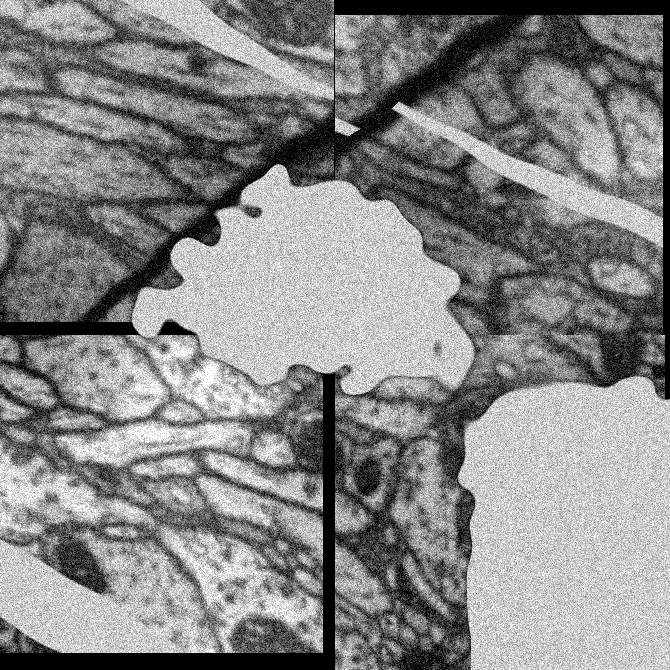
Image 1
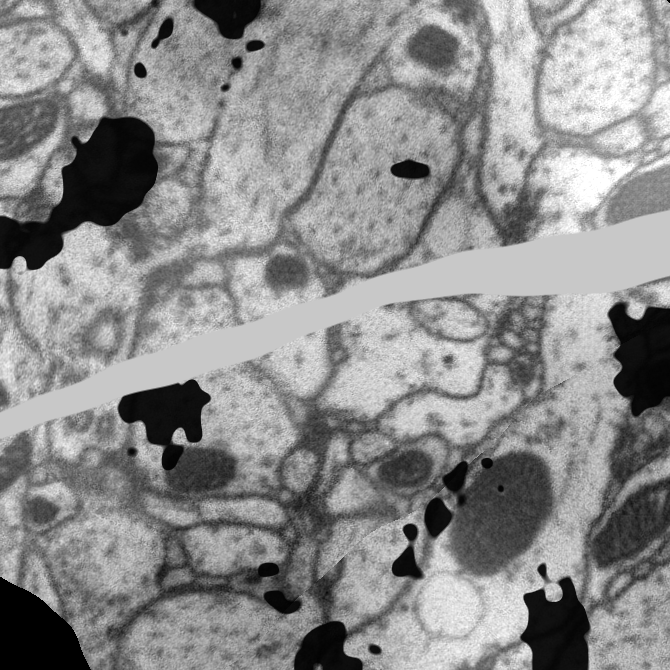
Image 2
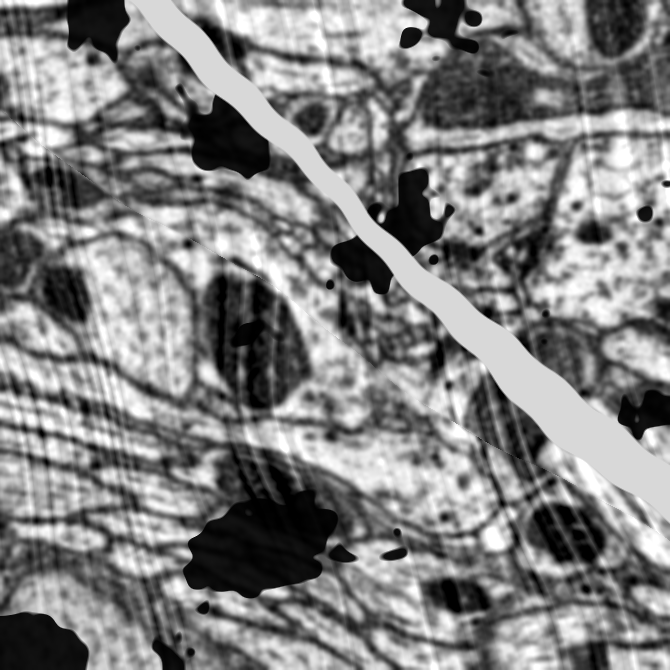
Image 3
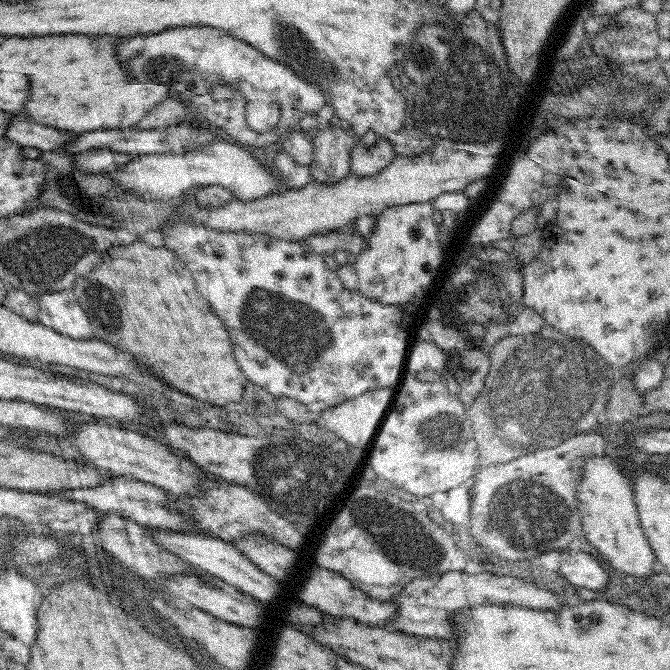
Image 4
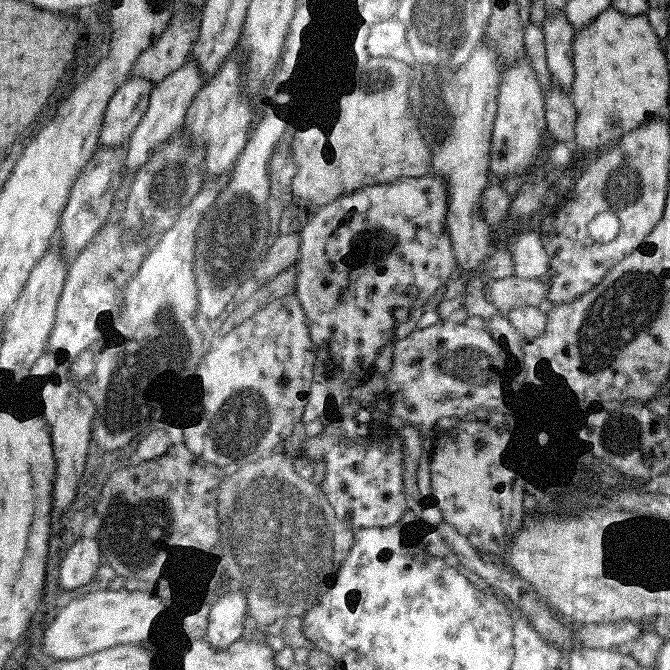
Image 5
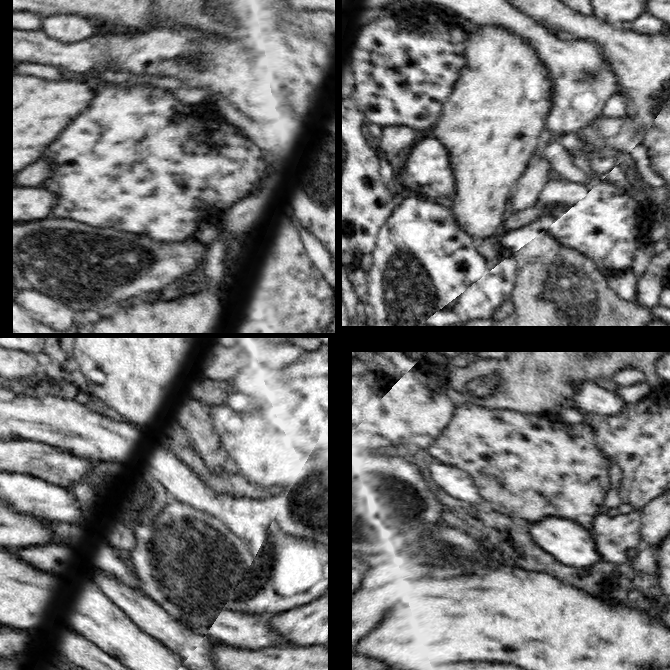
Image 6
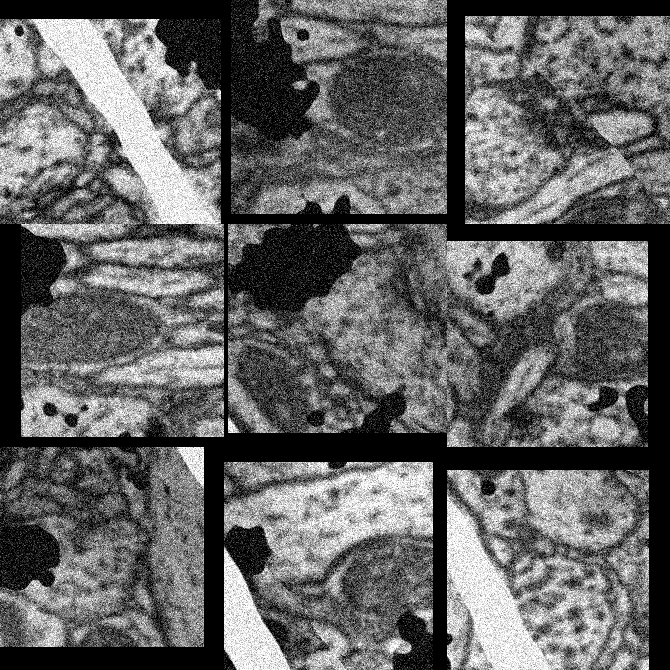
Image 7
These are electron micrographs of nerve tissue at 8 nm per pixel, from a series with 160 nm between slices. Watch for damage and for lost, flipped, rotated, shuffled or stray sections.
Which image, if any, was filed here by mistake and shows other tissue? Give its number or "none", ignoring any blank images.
2

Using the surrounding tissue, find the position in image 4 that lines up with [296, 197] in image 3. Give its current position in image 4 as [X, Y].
[348, 222]

